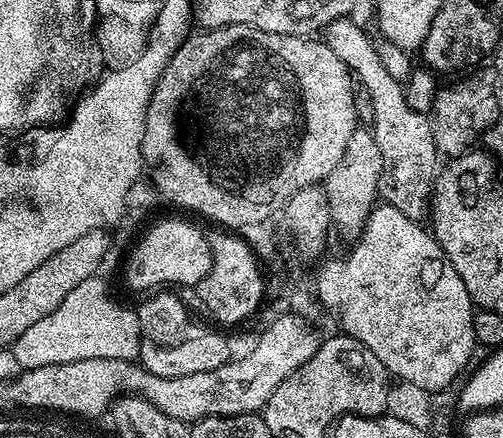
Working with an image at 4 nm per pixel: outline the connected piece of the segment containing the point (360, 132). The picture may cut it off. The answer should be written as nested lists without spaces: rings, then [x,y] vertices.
[[[356,127],[349,138],[349,146],[345,146],[345,154],[341,154],[341,162],[333,166],[325,181],[334,231],[339,231],[343,236],[351,236],[350,238],[358,238],[363,233],[369,214],[380,199],[379,179],[382,169],[381,150],[377,150],[377,138],[370,127]]]

